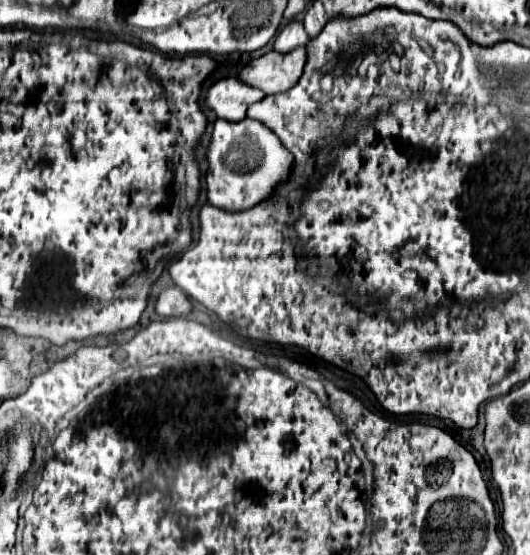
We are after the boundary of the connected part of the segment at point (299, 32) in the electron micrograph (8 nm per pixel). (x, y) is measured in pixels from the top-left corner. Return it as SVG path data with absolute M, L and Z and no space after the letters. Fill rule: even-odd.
M291 21L275 37L273 49L277 53L289 53L289 51L293 51L297 47L303 47L307 41L309 41L309 37L307 37L307 33L303 29L303 23L301 21Z

